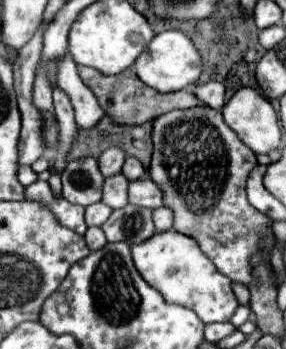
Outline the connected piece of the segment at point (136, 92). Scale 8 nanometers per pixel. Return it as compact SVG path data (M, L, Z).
M78 64L78 74L80 74L82 82L94 92L94 96L98 98L98 104L106 112L106 116L110 116L116 124L136 126L136 124L144 124L146 120L154 120L160 114L166 114L168 110L174 110L174 108L198 106L198 98L190 90L180 90L180 92L170 92L170 94L156 92L154 88L146 86L132 68L128 68L126 72L120 72L118 76L104 76L98 70Z

